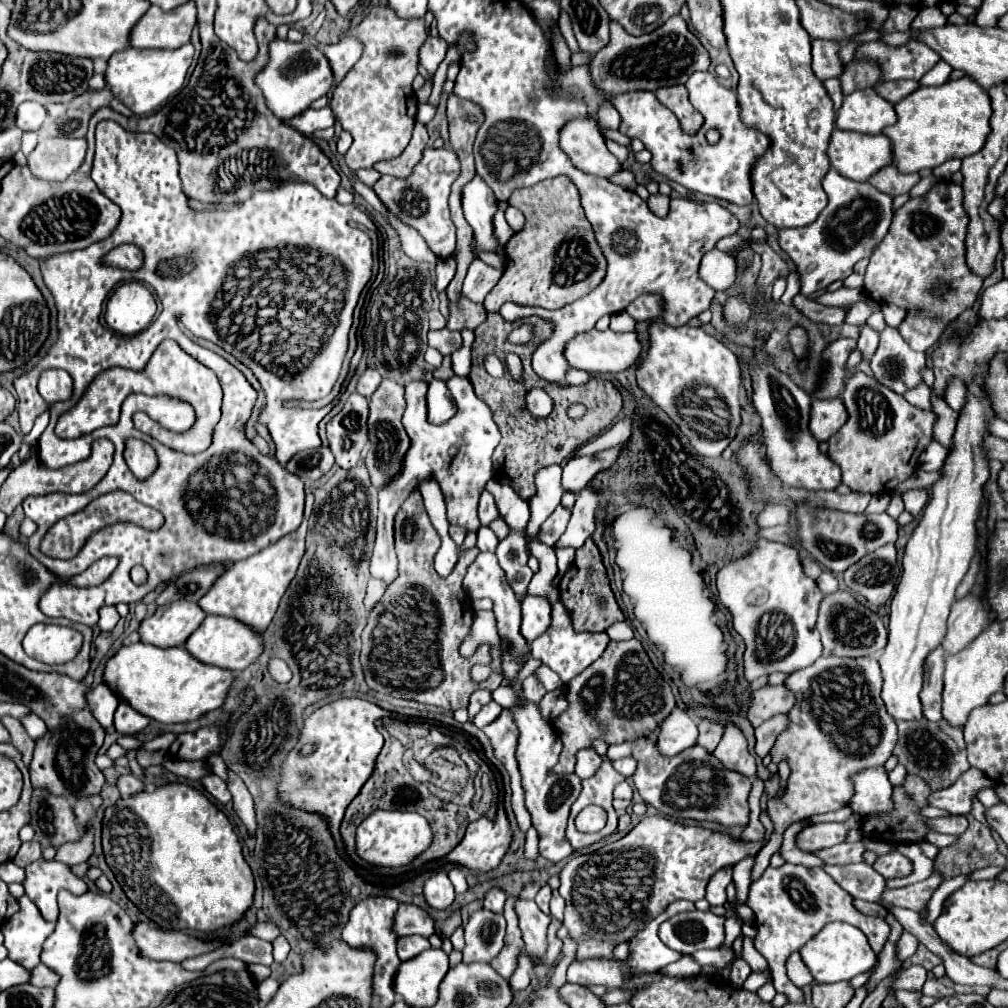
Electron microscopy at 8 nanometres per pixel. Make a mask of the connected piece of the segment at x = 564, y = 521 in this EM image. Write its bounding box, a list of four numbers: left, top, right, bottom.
[537,506,571,546]

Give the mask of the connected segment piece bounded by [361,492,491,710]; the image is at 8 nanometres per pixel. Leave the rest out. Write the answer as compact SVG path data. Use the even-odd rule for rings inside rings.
M413 492L395 518L395 550L399 558L397 578L387 586L381 600L369 612L369 622L363 630L363 648L361 648L361 666L365 674L365 682L371 690L391 694L395 698L411 698L417 702L441 706L447 710L467 708L471 692L479 688L483 682L475 682L471 678L471 668L475 664L489 664L489 646L479 646L479 650L471 658L463 658L459 654L459 646L463 638L469 634L473 622L473 606L471 598L463 592L463 576L467 566L477 558L479 550L471 548L461 554L453 572L447 578L441 578L433 568L433 558L441 546L439 534L435 532L429 514L423 506L423 498L419 492Z

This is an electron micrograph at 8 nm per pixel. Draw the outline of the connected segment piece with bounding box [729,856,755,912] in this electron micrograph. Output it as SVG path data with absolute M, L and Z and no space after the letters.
M755 856L745 858L733 867L732 880L734 881L737 892L735 902L729 902L729 908L731 908L733 912L737 910L737 906L741 906L741 904L745 904L745 902L747 902L749 886L751 883L750 873L751 868L753 868L753 864L755 864Z

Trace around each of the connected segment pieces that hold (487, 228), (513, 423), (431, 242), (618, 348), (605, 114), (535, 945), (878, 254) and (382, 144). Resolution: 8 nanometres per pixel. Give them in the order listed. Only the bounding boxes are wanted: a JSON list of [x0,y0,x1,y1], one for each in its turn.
[[463,176,501,254],[469,314,623,500],[373,148,459,258],[565,330,643,374],[597,104,621,130],[517,900,551,966],[863,182,983,352],[329,6,427,172]]

